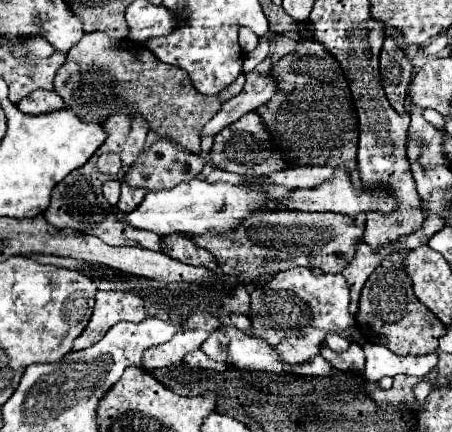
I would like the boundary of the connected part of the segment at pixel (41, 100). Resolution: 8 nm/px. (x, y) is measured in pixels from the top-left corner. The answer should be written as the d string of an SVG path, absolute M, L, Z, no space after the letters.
M35 90L31 92L27 98L23 98L17 108L25 114L45 114L45 112L55 112L61 110L63 98L57 92L49 92L49 90Z

